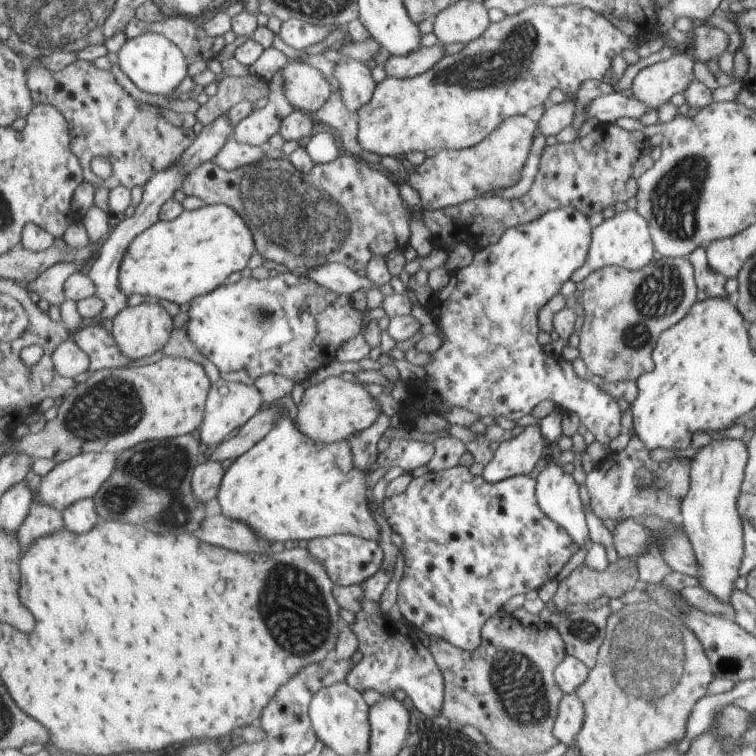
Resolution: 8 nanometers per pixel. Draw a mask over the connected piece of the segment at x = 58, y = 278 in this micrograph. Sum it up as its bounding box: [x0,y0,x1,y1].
[27,261,82,306]

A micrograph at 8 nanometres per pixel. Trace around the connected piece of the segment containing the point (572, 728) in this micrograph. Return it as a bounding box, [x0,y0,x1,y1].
[553,693,584,750]

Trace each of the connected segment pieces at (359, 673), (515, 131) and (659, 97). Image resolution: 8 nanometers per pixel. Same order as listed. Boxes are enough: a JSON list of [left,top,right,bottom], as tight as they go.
[[346,569,444,718],[408,115,536,211],[632,49,695,110]]

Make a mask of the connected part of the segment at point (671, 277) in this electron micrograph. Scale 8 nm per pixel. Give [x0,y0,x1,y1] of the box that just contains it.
[579,257,696,383]

